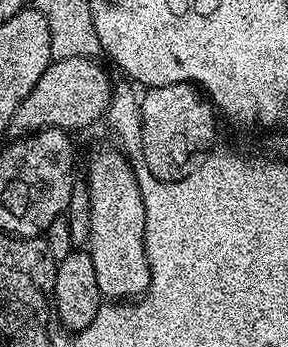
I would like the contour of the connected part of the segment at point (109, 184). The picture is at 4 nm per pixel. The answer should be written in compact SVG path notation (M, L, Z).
M112 148L99 150L89 161L87 180L91 195L91 235L89 236L87 252L91 255L91 263L95 263L95 283L99 283L102 298L113 303L125 303L147 292L151 283L151 271L145 250L143 195L139 195L137 176L131 161L128 161L121 154L124 152L120 148Z

